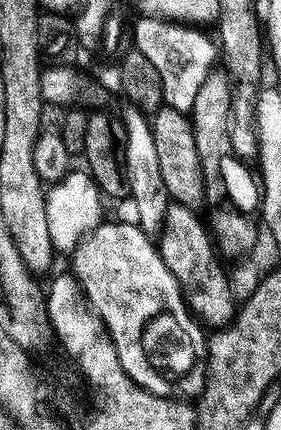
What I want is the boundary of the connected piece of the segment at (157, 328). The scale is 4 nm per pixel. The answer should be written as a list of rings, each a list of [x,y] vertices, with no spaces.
[[[103,220],[102,224],[86,234],[72,254],[72,274],[85,294],[85,301],[106,325],[112,343],[118,352],[120,365],[134,382],[157,397],[197,399],[206,386],[204,369],[200,362],[206,356],[207,334],[204,326],[190,311],[182,288],[176,283],[172,271],[158,254],[158,246],[151,234],[145,233],[137,223]]]

